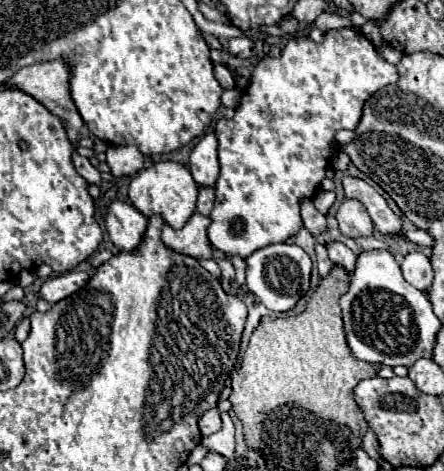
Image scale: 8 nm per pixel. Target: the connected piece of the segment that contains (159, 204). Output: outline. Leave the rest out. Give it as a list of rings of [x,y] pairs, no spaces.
[[[157,162],[151,168],[141,170],[129,184],[129,200],[131,204],[145,216],[151,214],[161,214],[163,220],[173,226],[181,228],[189,216],[195,212],[195,202],[197,202],[197,184],[189,172],[187,166],[179,162]]]

